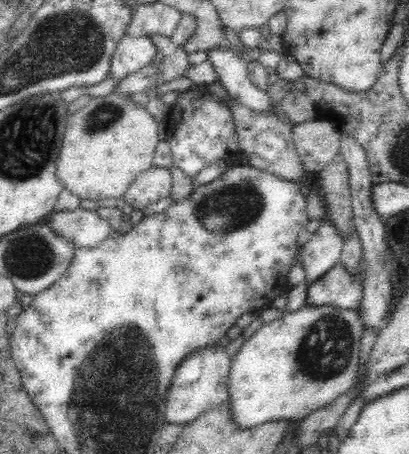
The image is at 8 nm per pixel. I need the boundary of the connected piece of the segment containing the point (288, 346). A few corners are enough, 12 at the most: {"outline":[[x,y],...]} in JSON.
{"outline":[[304,306],[231,356],[240,429],[296,422],[353,386],[362,323]]}

